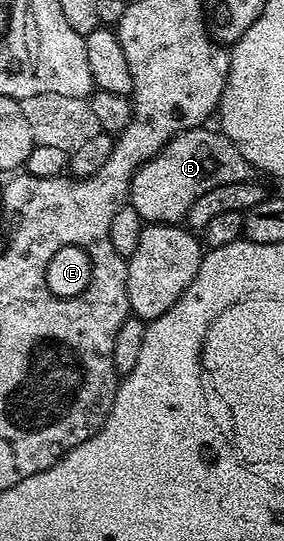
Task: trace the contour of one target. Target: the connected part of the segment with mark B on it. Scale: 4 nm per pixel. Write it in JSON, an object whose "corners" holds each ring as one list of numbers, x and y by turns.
{"corners":[[198,128,196,130,185,130,163,147,158,154,151,156,135,172,129,189,128,205,139,212,142,223,152,224,155,222,168,222,177,224,188,215,191,204,203,196,203,192,211,192,211,188,219,188,219,184,235,184,236,182,247,182,254,177,253,165,235,148,235,144,220,129]]}

